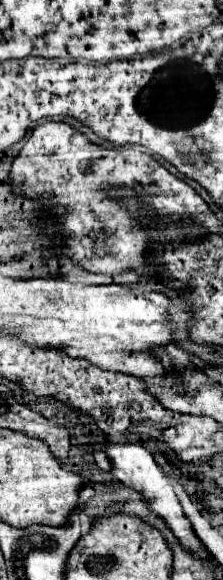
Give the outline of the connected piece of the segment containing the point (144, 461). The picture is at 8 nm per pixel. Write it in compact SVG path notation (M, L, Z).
M127 442L127 444L105 444L103 452L107 454L107 458L109 458L109 462L111 462L111 474L113 474L117 480L121 480L125 486L131 486L131 488L139 490L139 492L143 494L143 498L149 500L151 510L157 512L157 514L167 522L167 526L175 532L175 536L179 538L179 542L181 542L187 550L195 552L197 556L203 556L203 554L205 554L203 544L201 544L201 540L197 538L197 534L193 532L193 526L191 526L191 522L187 520L187 516L183 514L183 508L181 508L181 504L179 504L179 500L177 500L177 496L175 496L175 492L173 492L169 480L167 480L167 478L161 474L161 470L157 468L157 464L155 464L151 452L149 452L147 448L143 448L139 442L135 442L135 444L129 444L129 442Z

